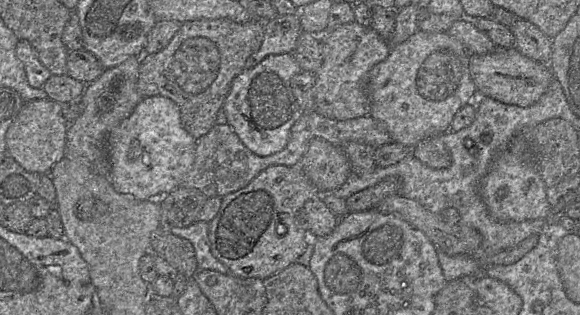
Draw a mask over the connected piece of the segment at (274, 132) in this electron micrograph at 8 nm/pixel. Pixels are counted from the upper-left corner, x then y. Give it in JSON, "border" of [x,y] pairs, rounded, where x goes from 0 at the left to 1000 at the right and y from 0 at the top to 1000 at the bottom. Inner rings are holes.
{"border":[[[505,168],[464,175],[400,260],[384,346],[393,390],[421,460],[447,495],[466,495],[497,457],[500,416],[522,356],[505,298],[503,248],[519,229]]]}

